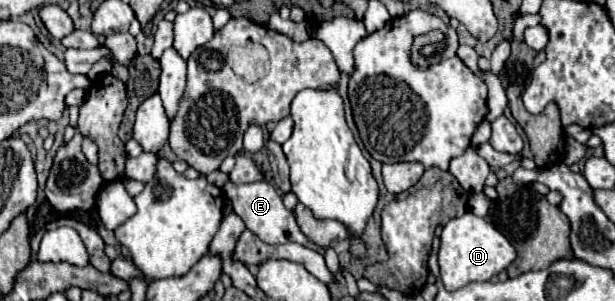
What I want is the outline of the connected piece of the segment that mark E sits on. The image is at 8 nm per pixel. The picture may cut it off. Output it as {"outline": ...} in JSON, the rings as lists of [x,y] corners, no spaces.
{"outline":[[[227,182],[223,186],[223,192],[225,196],[229,198],[231,206],[233,206],[233,212],[245,222],[245,226],[255,232],[263,242],[267,244],[287,244],[287,242],[297,242],[297,244],[303,244],[307,248],[315,248],[315,244],[311,244],[301,232],[299,232],[299,226],[295,224],[295,216],[283,206],[283,200],[281,200],[281,194],[269,184],[269,182],[251,182],[251,184],[243,184],[243,186],[237,186],[237,184],[231,184]]]}

